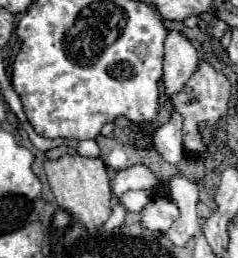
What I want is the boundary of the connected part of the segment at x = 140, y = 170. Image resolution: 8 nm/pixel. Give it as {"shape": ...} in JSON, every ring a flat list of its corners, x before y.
{"shape":[[134,165,128,169,122,169,116,173,116,179,112,183,112,193,116,197,120,197,122,193,130,191,130,189,156,189,160,185,158,177,154,175,154,171,146,165]]}

